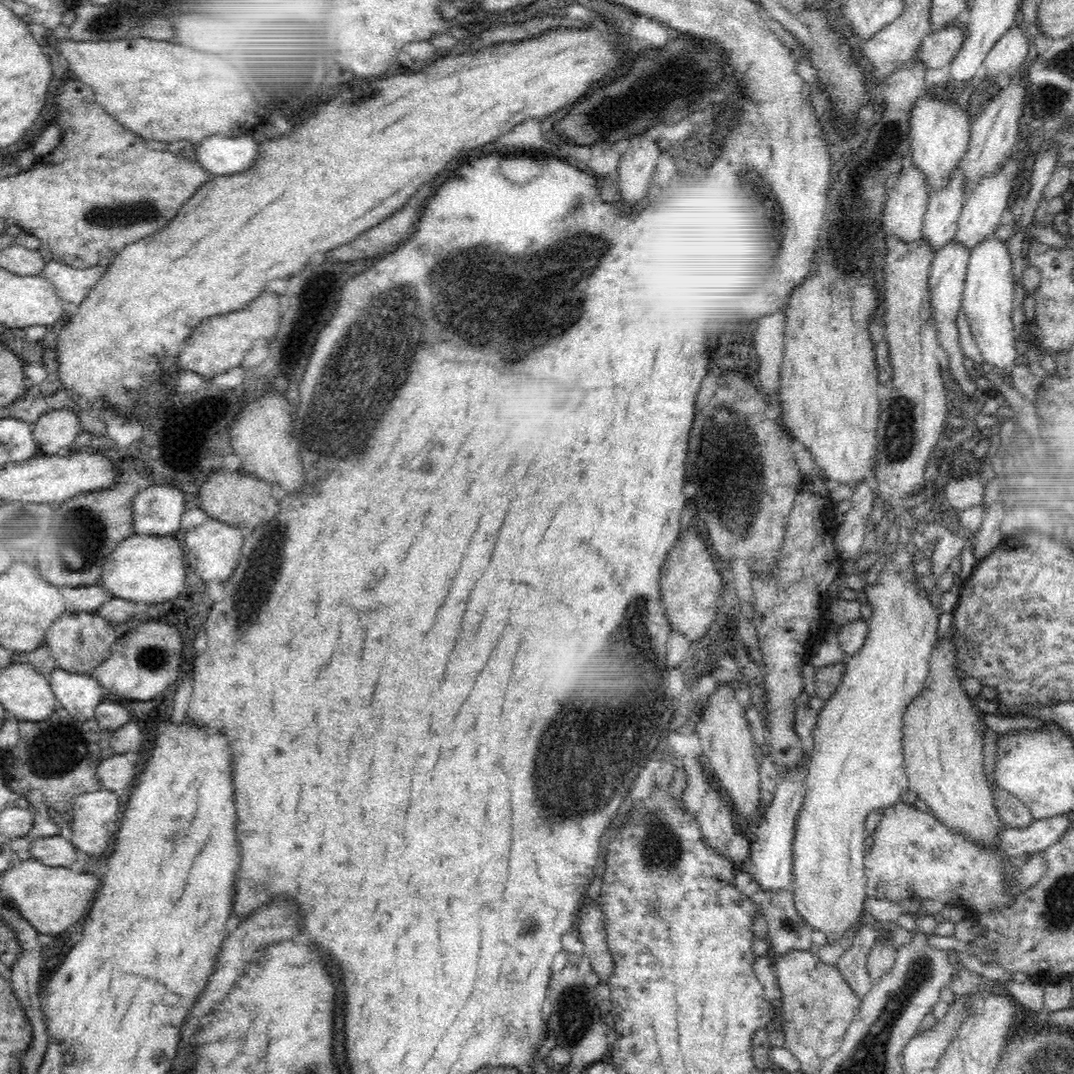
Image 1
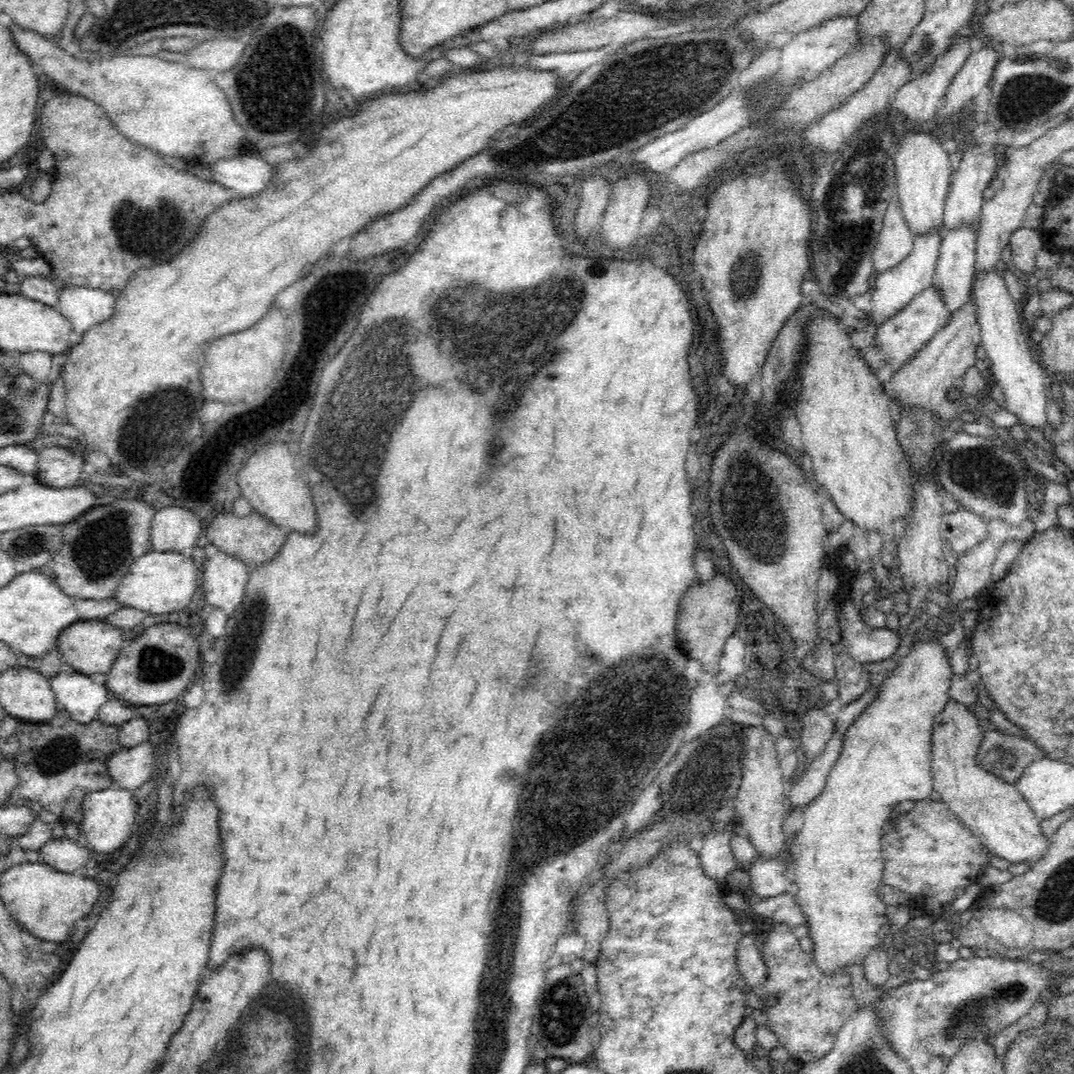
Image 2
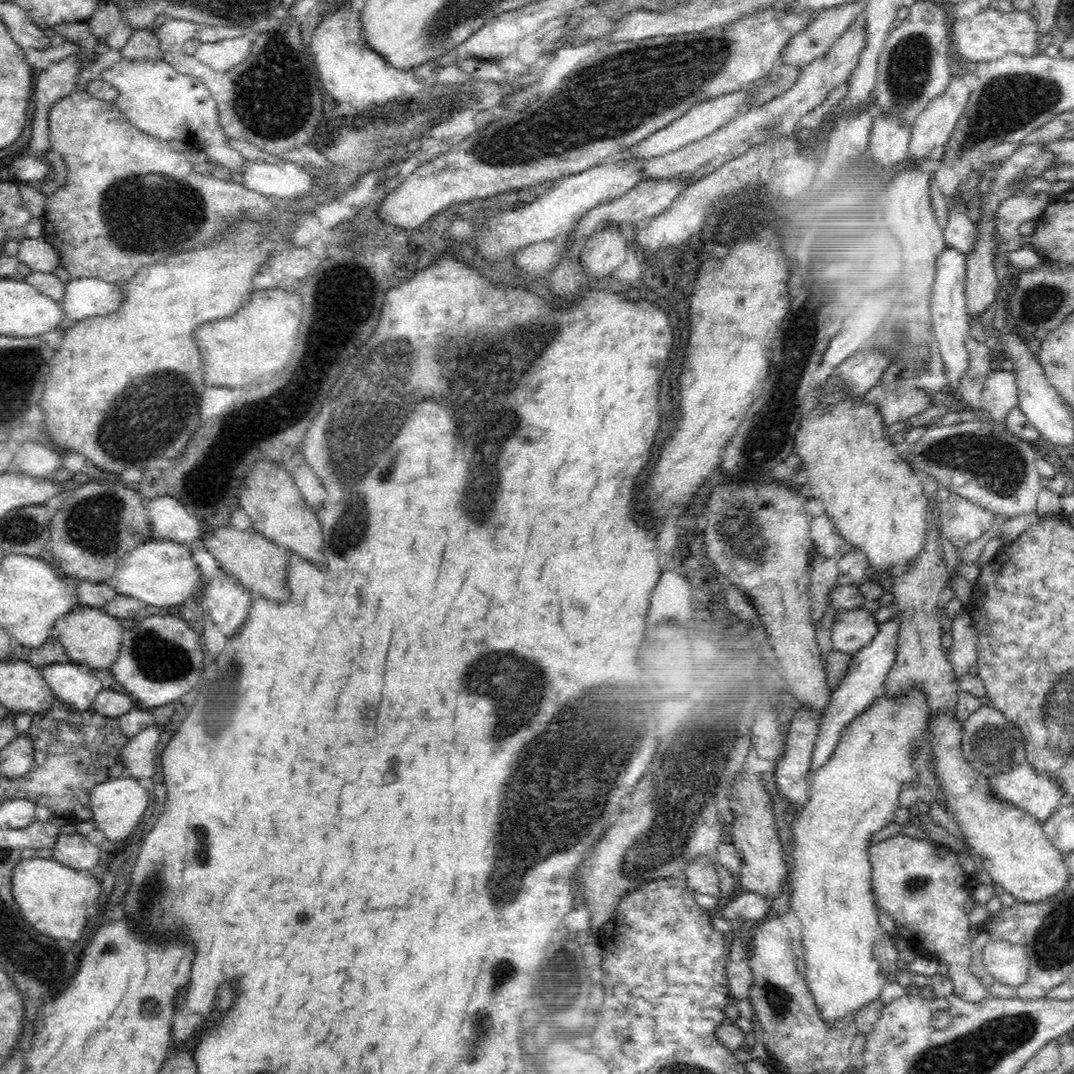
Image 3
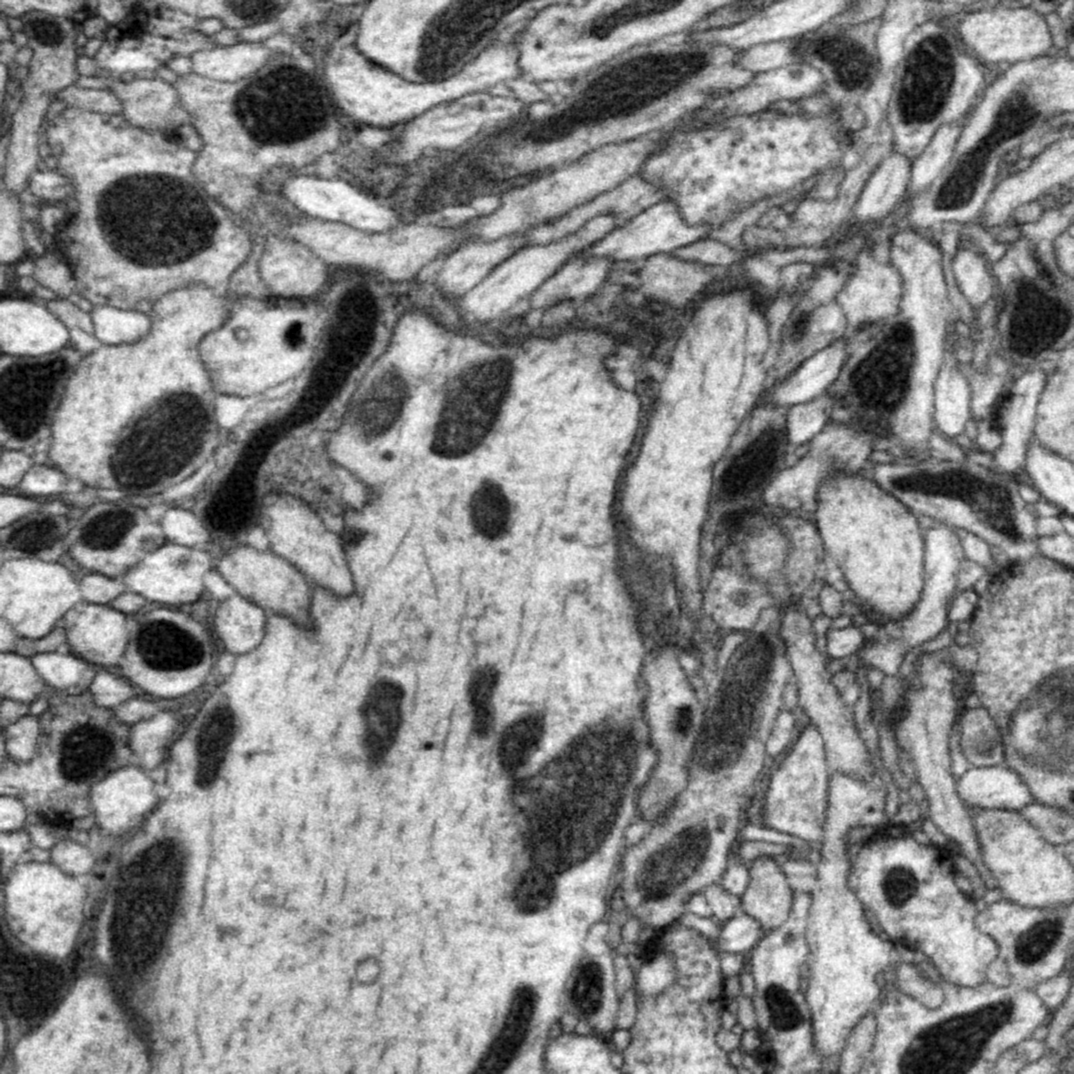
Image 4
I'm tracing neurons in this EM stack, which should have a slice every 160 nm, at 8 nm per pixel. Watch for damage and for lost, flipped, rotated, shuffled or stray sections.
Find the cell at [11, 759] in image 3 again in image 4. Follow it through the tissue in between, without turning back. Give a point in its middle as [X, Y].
[21, 738]

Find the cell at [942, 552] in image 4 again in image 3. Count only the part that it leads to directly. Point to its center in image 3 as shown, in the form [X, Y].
[864, 683]

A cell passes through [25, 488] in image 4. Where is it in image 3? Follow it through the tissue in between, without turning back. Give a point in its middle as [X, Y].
[36, 460]

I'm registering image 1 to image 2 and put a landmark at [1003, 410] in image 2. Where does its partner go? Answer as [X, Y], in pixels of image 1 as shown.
[992, 409]

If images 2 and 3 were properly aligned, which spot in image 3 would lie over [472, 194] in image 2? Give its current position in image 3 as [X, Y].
[462, 191]

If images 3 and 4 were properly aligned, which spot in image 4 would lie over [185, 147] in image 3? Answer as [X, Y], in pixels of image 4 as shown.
[178, 151]

